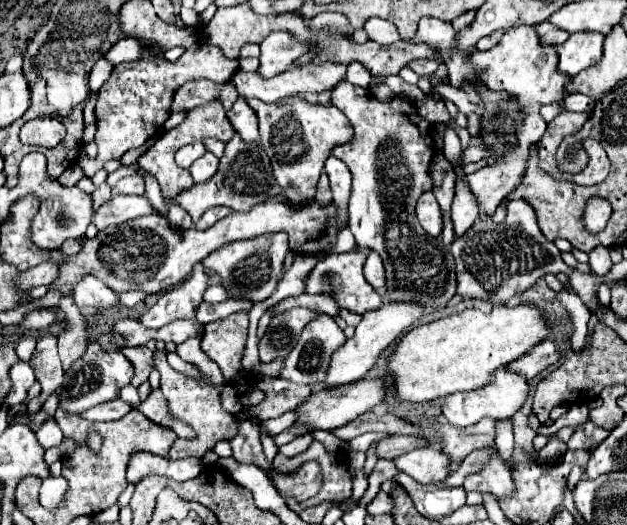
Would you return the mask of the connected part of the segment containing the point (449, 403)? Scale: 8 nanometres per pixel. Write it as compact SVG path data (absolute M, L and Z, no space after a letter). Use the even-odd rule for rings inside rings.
M499 369L495 373L495 383L491 383L491 387L467 391L467 393L453 393L453 395L445 397L441 411L451 425L469 427L469 425L475 425L477 421L481 421L483 417L493 417L493 419L513 417L523 407L527 395L529 395L529 383L523 375L507 371L507 369Z

